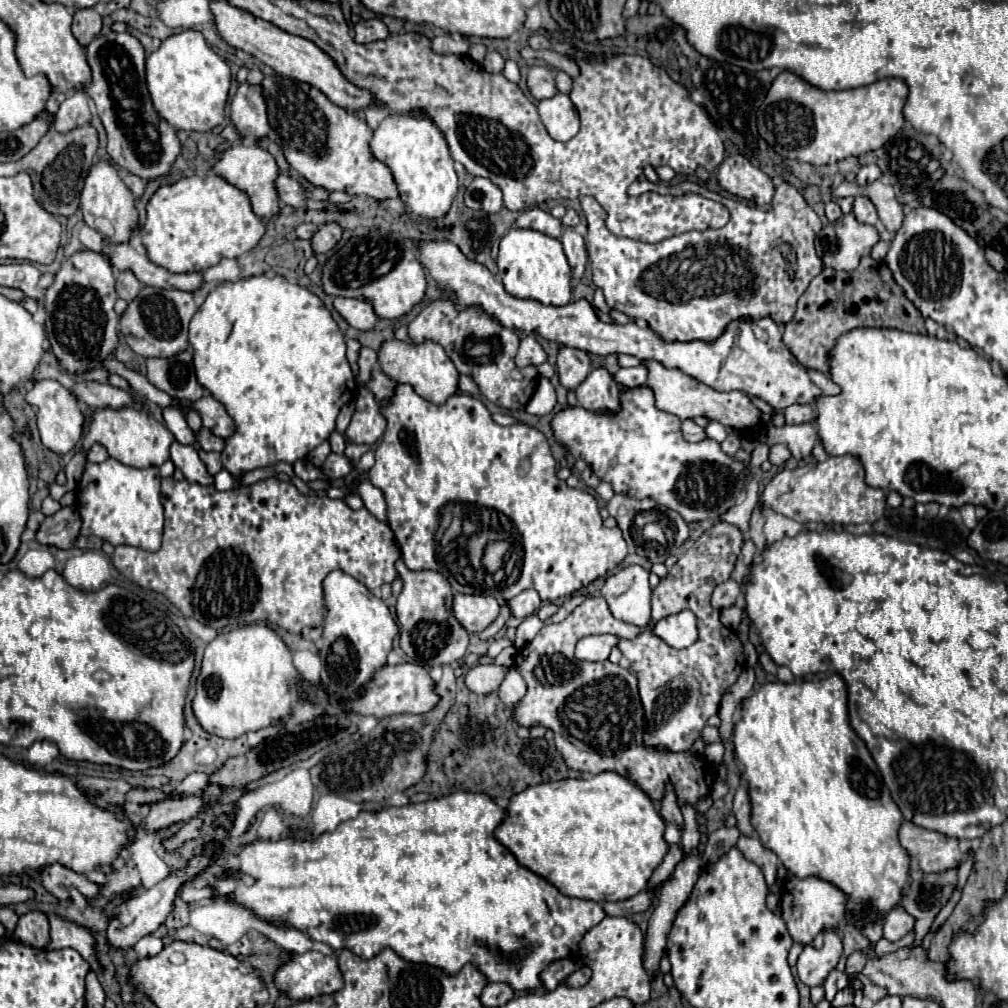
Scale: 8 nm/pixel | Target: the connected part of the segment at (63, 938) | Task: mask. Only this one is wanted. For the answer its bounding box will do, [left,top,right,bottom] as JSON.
[48,916,100,972]

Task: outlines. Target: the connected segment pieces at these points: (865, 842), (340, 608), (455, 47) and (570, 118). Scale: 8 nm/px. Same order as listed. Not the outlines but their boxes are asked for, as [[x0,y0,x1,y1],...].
[[732,674,908,916],[322,570,398,698],[432,36,470,54],[538,92,580,142]]

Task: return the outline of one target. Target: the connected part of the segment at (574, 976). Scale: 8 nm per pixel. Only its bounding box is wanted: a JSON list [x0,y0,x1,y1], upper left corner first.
[564,966,590,988]

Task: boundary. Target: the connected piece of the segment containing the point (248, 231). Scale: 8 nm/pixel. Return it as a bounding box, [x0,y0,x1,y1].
[142,174,264,272]

